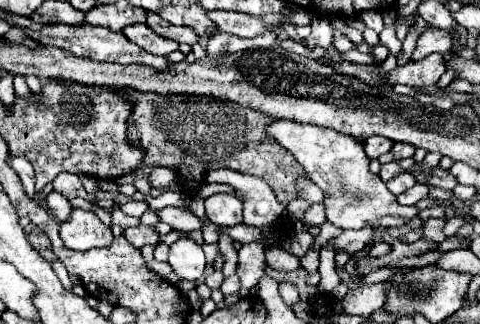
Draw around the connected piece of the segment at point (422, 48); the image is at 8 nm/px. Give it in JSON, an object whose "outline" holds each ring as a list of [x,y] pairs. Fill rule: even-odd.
{"outline":[[[427,28],[419,40],[417,40],[417,46],[411,54],[411,60],[423,60],[425,56],[433,54],[433,52],[439,52],[439,54],[449,54],[449,36],[445,36],[445,32],[437,32],[433,28]]]}

